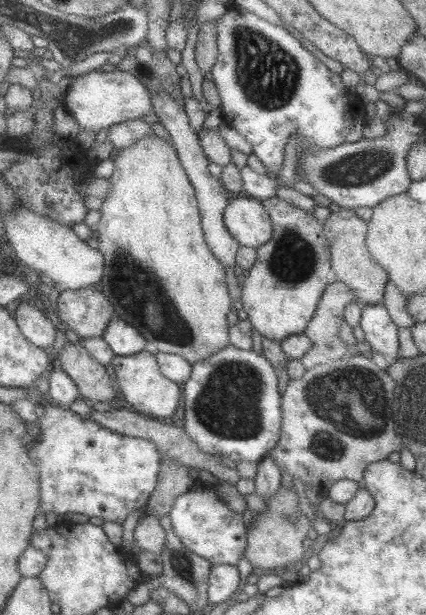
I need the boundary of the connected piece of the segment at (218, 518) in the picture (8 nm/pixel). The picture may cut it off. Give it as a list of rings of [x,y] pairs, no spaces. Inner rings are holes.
[[[194,484],[174,501],[168,516],[172,521],[173,532],[181,540],[181,544],[212,564],[237,566],[244,557],[248,529],[242,514],[233,511],[219,499],[212,486]]]

